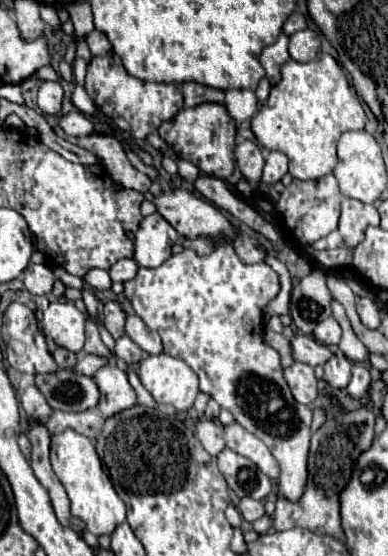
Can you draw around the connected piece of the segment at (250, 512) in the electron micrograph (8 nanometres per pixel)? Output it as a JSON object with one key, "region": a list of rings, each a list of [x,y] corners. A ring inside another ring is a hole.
{"region":[[[243,497],[237,509],[239,509],[239,513],[243,515],[245,521],[255,521],[255,519],[265,515],[263,501],[257,501],[257,499],[251,499],[251,497]]]}

